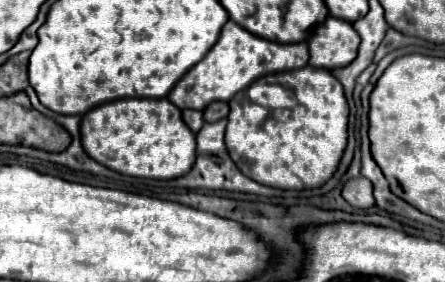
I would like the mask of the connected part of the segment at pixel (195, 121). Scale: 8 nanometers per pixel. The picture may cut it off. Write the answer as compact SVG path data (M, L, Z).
M182 110L182 118L190 126L190 130L194 130L194 132L198 132L202 128L202 124L204 124L200 110Z

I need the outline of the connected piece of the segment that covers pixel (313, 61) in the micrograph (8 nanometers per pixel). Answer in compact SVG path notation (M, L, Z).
M326 18L322 22L314 36L308 40L310 48L310 66L314 68L342 68L348 66L358 52L360 46L360 36L352 28L350 22L340 20L340 18Z

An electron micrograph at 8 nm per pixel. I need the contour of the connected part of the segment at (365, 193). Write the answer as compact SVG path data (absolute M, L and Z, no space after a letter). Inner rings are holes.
M354 178L354 180L348 180L346 186L342 188L342 198L354 206L354 208L370 208L374 206L374 188L372 188L372 182L366 180L366 178Z

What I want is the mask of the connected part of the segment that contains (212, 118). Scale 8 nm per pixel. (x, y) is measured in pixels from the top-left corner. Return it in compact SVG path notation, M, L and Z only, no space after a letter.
M212 102L204 110L204 120L206 122L218 122L218 120L222 120L226 116L228 116L228 104L226 102Z

